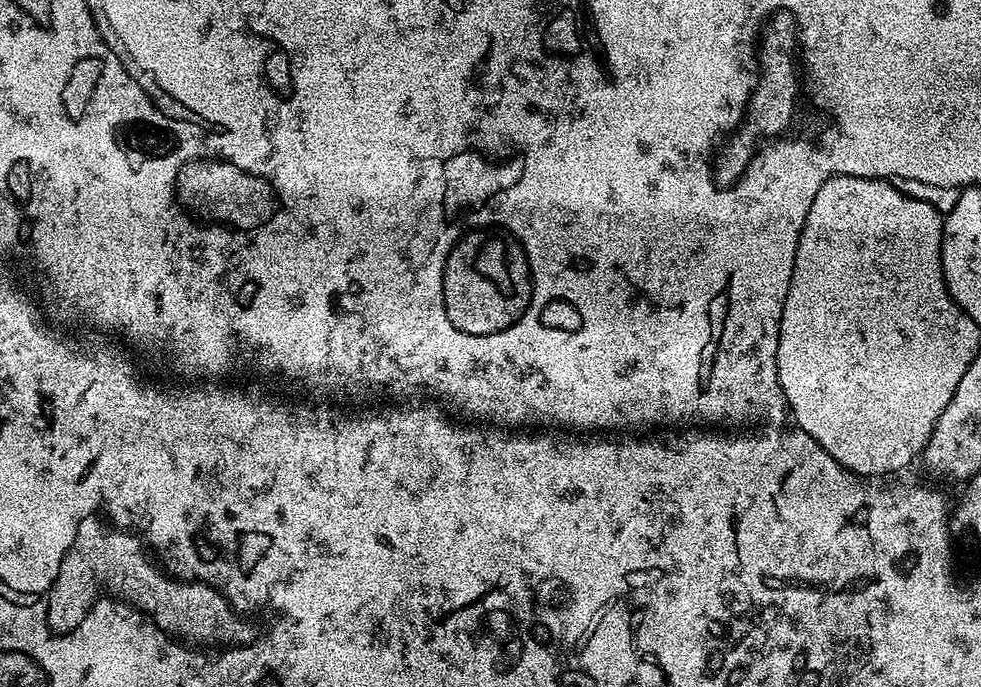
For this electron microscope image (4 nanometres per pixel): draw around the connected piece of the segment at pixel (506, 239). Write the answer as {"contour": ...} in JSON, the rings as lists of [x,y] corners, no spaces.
{"contour":[[[492,230],[465,231],[446,258],[442,294],[444,309],[450,322],[466,334],[475,336],[498,334],[511,324],[517,324],[519,320],[525,319],[528,303],[532,297],[532,269],[528,267],[528,256],[524,253],[524,247],[508,234],[497,234]]]}

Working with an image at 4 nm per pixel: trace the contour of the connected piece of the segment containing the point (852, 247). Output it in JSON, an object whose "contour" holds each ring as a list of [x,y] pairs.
{"contour":[[[831,176],[826,182],[822,182],[822,190],[818,190],[818,194],[814,194],[814,202],[810,206],[810,214],[806,214],[806,226],[802,226],[802,234],[798,238],[798,250],[794,254],[794,274],[790,278],[790,290],[784,299],[784,309],[782,310],[782,322],[780,323],[780,337],[778,338],[778,382],[780,383],[780,394],[783,403],[788,403],[788,408],[792,411],[792,416],[796,419],[795,427],[801,432],[810,434],[810,438],[814,438],[814,442],[818,442],[818,446],[822,446],[822,450],[826,450],[835,458],[836,461],[844,468],[850,469],[858,476],[865,478],[888,478],[891,472],[900,472],[912,459],[919,457],[923,453],[925,446],[932,440],[932,431],[938,422],[938,418],[942,418],[942,410],[946,410],[946,406],[950,402],[950,398],[954,398],[954,390],[958,390],[958,382],[962,382],[962,374],[952,372],[946,366],[952,364],[942,364],[942,350],[938,350],[936,354],[936,344],[932,340],[932,332],[928,332],[928,300],[932,294],[926,294],[926,286],[932,286],[932,274],[936,274],[938,270],[943,270],[942,250],[943,244],[943,226],[944,216],[942,212],[935,208],[928,200],[919,200],[916,196],[907,196],[902,189],[896,188],[895,183],[887,180],[875,180],[874,178],[862,178],[861,176]]]}

